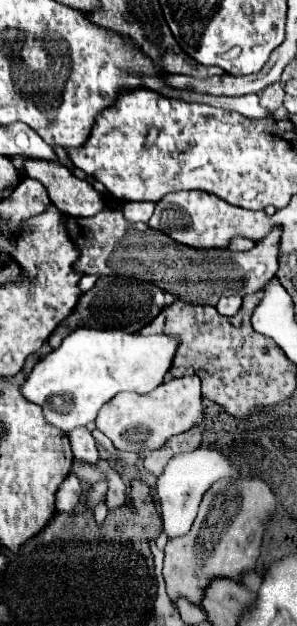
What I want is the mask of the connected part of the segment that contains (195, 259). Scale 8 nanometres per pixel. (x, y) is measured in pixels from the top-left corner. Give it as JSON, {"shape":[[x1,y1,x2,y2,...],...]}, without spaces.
{"shape":[[105,207,95,217,67,217,67,231,73,239,73,243,81,249,81,257,75,263,77,271,83,273,95,273,95,275,129,275,139,277,145,281,151,281,159,285,163,291,173,293,177,299,189,303,189,305,217,305,219,297,227,295,249,295,261,291,267,281,271,281,277,273,277,255,279,255,279,239,281,229,273,229,265,239,255,243,249,251,231,251,231,249,193,249,187,245,181,245,173,241,169,235,151,229,147,223,129,223,121,217,121,211]]}

